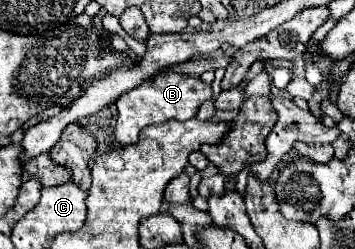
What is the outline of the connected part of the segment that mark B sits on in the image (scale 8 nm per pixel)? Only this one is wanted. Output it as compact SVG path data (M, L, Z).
M157 74L151 80L145 80L143 84L135 86L133 90L121 94L115 102L117 106L117 124L115 124L115 140L121 146L135 144L139 138L139 132L145 126L151 124L163 124L167 120L189 120L195 116L197 108L211 98L211 86L203 84L195 76L185 76L185 74Z

